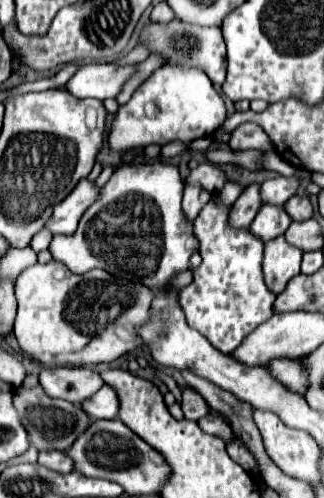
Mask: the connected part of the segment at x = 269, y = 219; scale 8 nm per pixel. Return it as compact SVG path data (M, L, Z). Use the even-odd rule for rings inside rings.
M261 206L259 214L255 216L253 224L249 226L251 234L261 238L261 242L269 242L269 240L275 240L277 236L283 236L285 230L289 228L291 220L287 216L287 212L283 212L283 206L277 208L277 206Z

